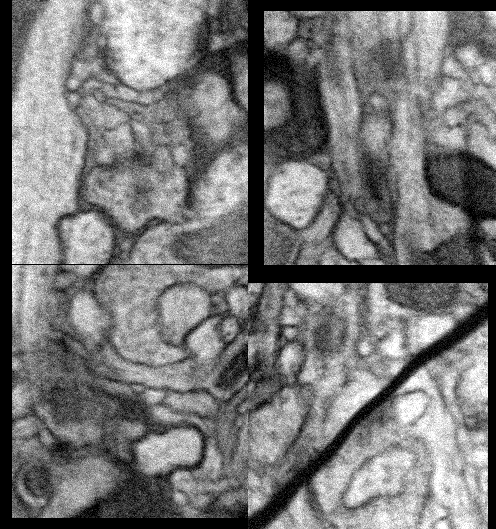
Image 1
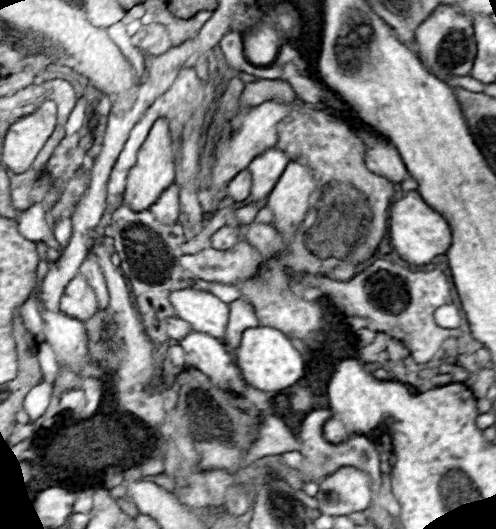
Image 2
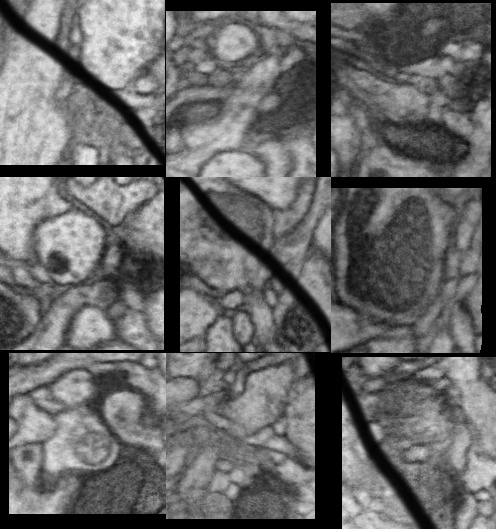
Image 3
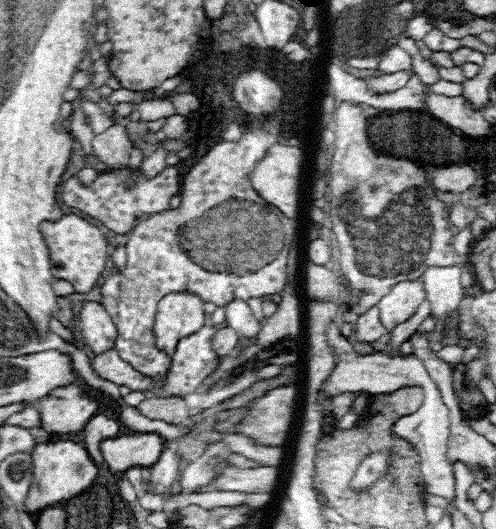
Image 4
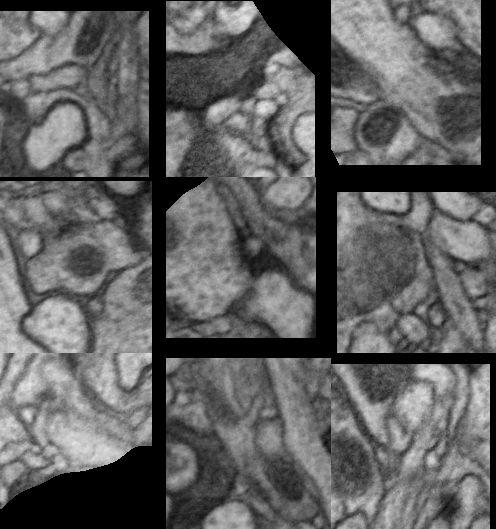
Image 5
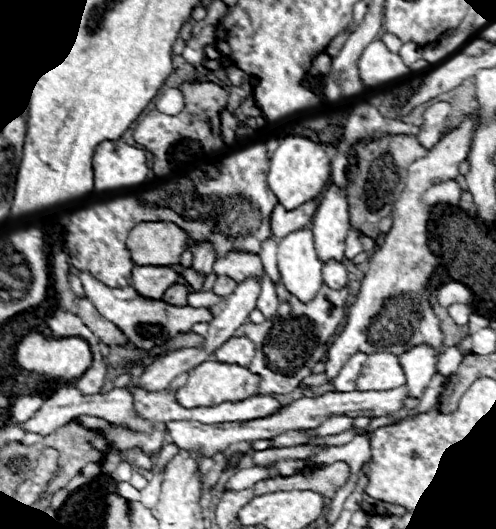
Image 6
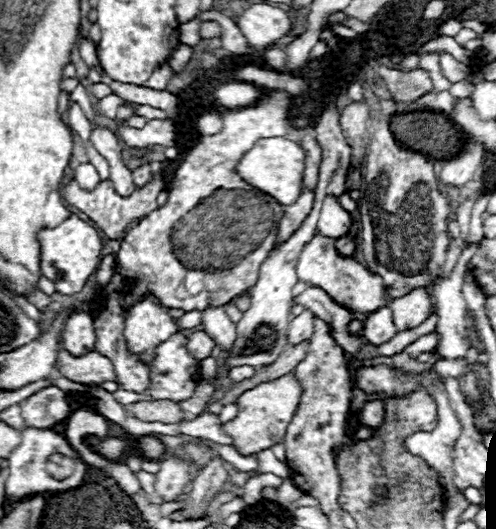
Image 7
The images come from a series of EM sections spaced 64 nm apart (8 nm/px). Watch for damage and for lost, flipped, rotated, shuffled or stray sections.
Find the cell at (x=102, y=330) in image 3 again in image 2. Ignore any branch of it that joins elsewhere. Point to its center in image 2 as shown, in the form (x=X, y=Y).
(x=380, y=159)

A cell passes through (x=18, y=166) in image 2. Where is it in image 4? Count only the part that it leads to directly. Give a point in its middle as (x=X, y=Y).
(x=372, y=468)

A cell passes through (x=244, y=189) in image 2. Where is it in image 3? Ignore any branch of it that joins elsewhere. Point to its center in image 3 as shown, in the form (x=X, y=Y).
(x=244, y=331)

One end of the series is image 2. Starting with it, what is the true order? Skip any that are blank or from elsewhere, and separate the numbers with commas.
2, 6, 5, 1, 4, 7, 3

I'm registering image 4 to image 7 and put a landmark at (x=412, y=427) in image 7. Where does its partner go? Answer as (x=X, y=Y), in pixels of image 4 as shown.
(x=395, y=415)

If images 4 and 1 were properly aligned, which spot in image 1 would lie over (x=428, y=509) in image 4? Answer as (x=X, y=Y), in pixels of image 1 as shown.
(x=434, y=520)

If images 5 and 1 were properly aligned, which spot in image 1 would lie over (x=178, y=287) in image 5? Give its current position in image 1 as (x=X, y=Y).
(x=125, y=41)

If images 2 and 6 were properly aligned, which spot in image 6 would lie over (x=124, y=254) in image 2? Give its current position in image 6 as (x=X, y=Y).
(x=308, y=362)

